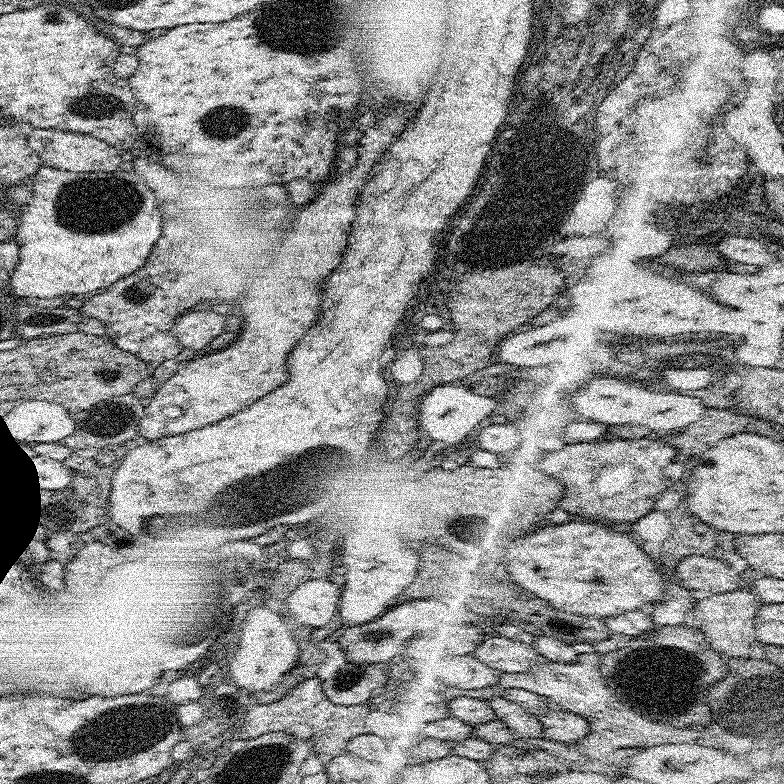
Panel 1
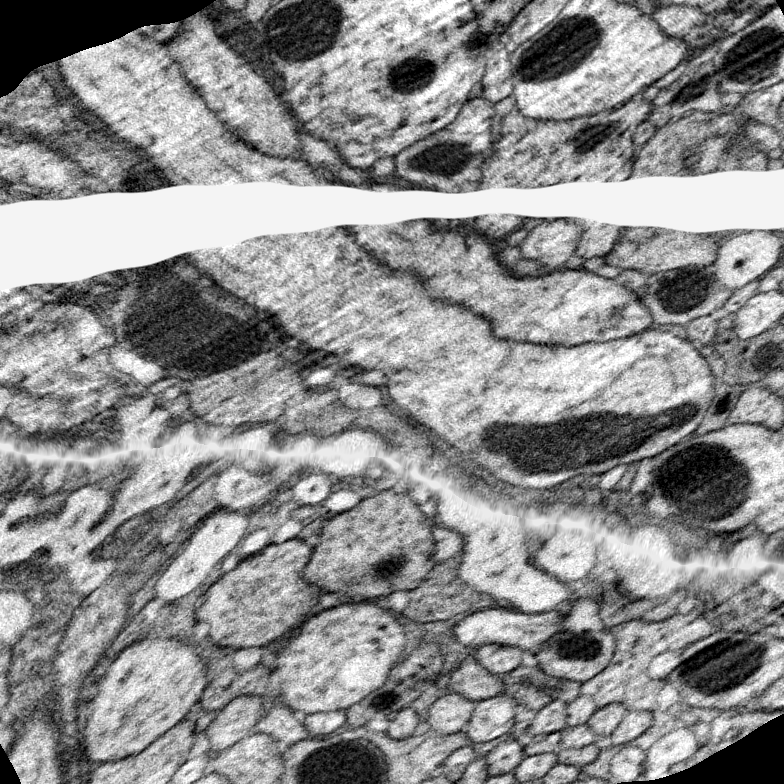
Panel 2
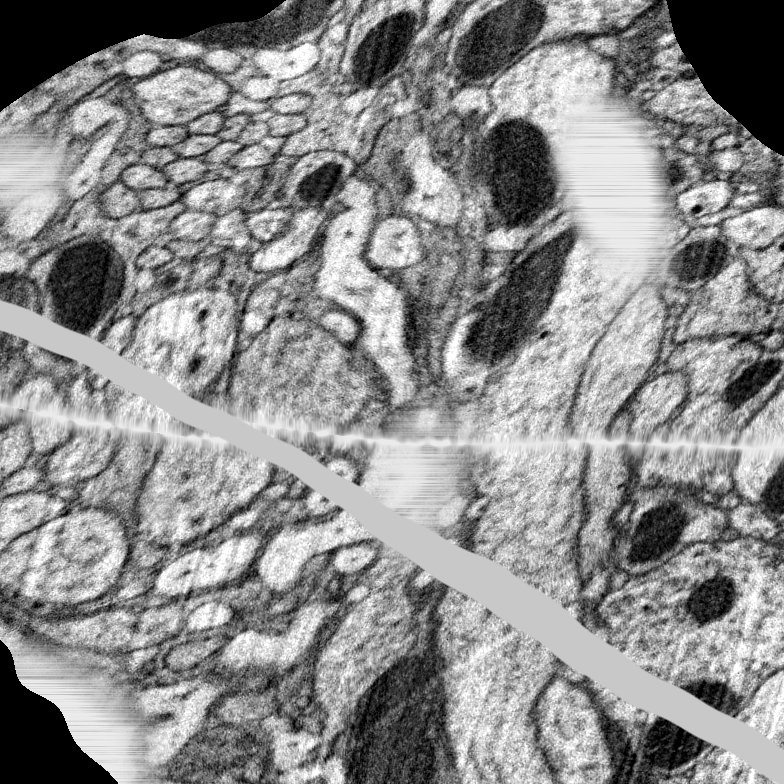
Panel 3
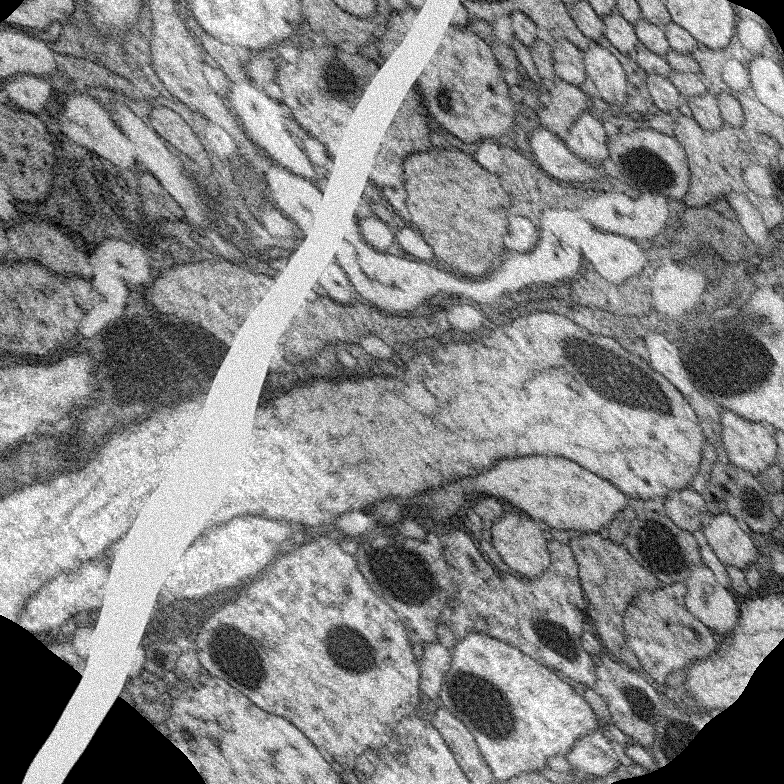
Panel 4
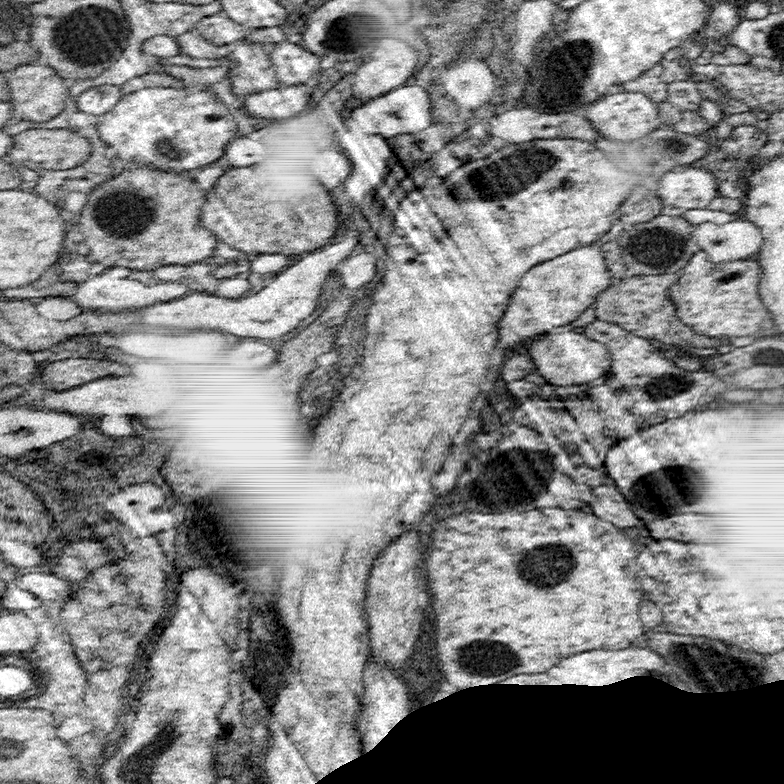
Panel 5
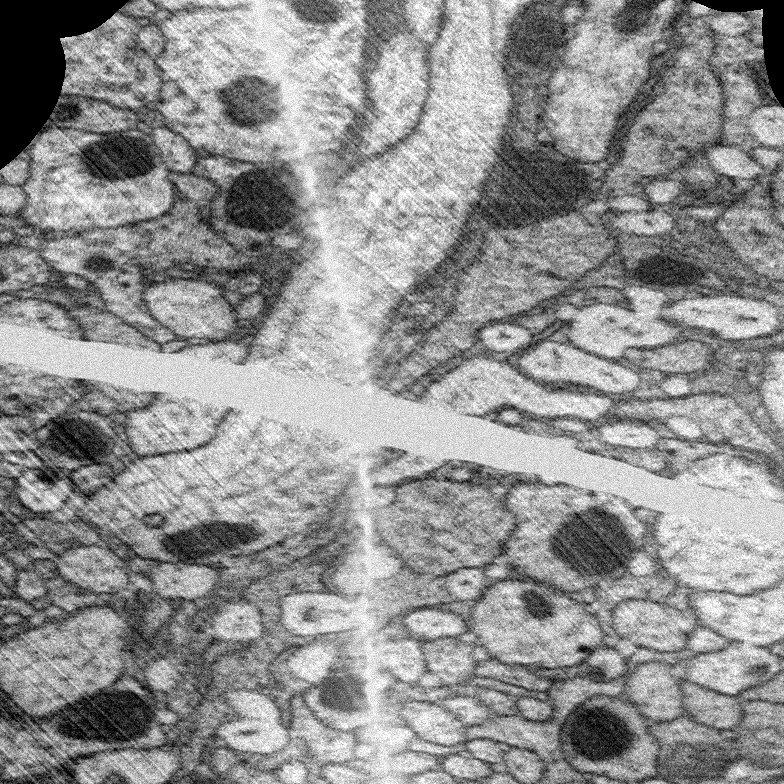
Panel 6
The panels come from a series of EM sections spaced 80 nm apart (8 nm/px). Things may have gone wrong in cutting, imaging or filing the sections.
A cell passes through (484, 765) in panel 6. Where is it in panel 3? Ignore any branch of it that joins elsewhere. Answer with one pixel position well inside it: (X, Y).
(184, 171)

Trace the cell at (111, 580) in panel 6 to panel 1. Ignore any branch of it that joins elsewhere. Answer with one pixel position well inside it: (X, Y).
(82, 577)

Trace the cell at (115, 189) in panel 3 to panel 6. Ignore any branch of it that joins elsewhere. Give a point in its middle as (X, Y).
(527, 767)

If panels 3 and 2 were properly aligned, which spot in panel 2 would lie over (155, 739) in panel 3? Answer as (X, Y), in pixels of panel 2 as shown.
(35, 516)

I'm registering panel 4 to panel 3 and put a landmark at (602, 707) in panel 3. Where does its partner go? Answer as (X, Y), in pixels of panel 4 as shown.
(257, 578)

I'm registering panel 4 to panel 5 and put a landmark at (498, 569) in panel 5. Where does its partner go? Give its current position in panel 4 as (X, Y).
(317, 615)

